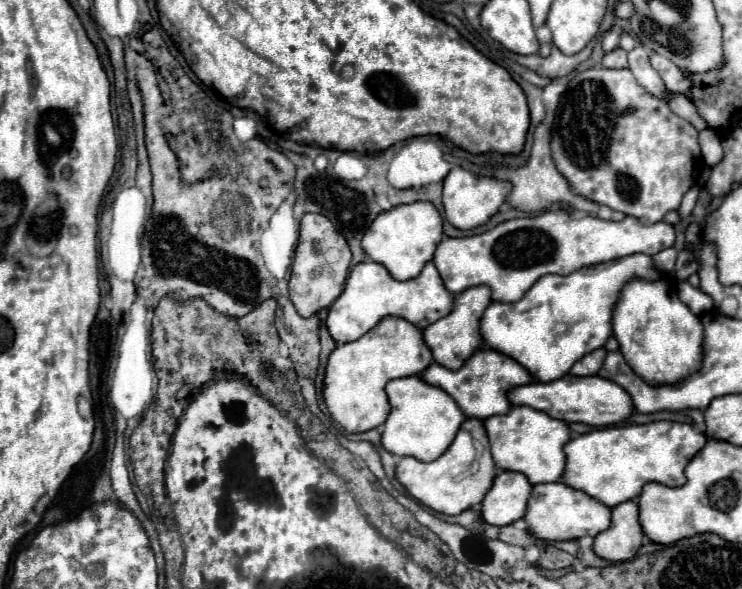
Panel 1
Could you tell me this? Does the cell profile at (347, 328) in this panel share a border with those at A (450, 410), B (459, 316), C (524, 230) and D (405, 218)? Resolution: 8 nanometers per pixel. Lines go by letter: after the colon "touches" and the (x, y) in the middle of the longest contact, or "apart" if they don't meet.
A: apart
B: touches (444, 316)
C: touches (442, 280)
D: touches (392, 276)

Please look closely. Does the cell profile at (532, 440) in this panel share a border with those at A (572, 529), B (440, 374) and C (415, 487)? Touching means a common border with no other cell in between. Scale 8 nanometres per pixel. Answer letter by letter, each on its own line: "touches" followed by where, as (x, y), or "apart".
A: touches (547, 482)
B: touches (497, 414)
C: touches (489, 445)

